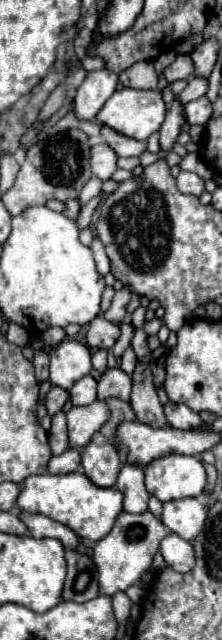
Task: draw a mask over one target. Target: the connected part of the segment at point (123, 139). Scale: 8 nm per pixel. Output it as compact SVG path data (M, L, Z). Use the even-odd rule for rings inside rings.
M102 127L102 137L114 149L118 157L138 157L140 153L146 151L146 141L138 141L138 139L120 135L112 131L110 127Z

